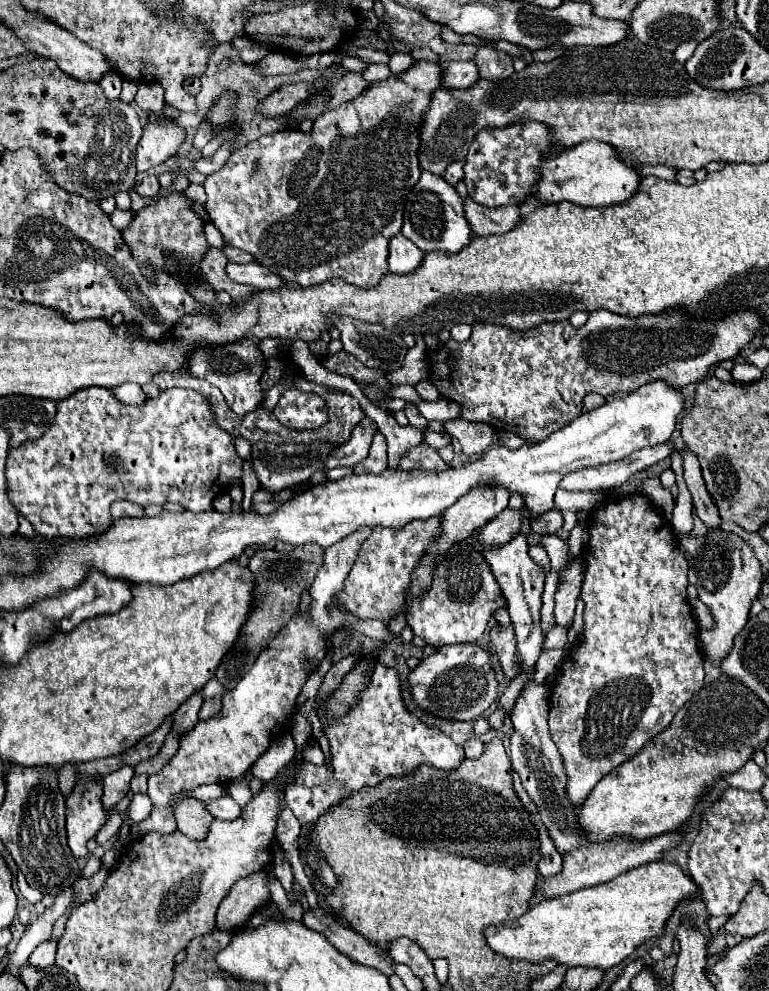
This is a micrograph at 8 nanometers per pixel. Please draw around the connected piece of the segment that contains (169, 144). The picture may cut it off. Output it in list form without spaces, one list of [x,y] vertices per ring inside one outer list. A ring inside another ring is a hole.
[[[168,122],[166,126],[148,124],[144,128],[142,140],[138,142],[138,152],[136,152],[138,172],[146,172],[150,166],[166,162],[172,154],[176,154],[182,140],[184,132],[176,128],[172,122]]]

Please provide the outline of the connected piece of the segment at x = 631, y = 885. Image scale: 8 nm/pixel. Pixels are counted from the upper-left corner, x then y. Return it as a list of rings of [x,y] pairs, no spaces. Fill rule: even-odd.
[[[658,860],[630,868],[606,884],[538,902],[516,920],[488,926],[484,940],[496,954],[510,960],[526,960],[534,966],[552,958],[564,968],[610,970],[640,944],[660,936],[676,904],[694,892],[694,882],[686,878],[680,866]]]

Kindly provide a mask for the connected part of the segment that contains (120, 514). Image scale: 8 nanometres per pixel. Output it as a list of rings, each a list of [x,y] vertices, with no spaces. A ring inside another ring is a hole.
[[[114,502],[110,512],[112,512],[114,520],[120,520],[120,518],[144,518],[144,508],[136,506],[132,502]]]

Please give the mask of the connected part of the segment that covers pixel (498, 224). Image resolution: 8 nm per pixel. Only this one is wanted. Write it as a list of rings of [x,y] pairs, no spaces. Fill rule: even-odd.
[[[472,198],[464,200],[464,214],[470,224],[474,236],[490,236],[504,234],[512,230],[512,226],[520,220],[518,206],[504,206],[500,210],[486,210],[486,206],[478,206]]]

